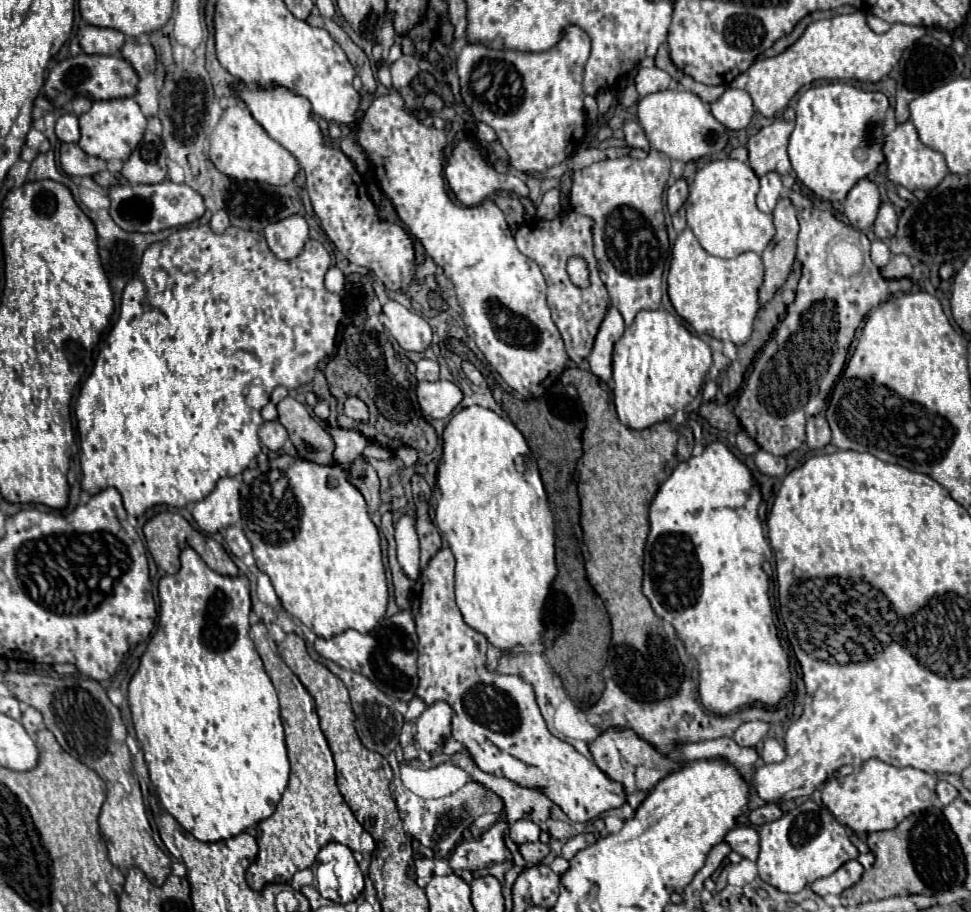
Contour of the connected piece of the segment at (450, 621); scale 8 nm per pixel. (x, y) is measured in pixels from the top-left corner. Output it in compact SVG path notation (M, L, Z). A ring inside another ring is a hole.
M443 547L435 553L429 565L421 571L417 585L413 587L411 605L413 617L417 623L417 637L419 637L419 685L415 695L423 699L427 705L435 701L445 701L453 709L453 739L463 743L469 755L473 757L475 765L491 775L507 777L521 787L541 789L555 805L563 809L563 813L577 823L587 823L601 815L603 811L621 807L627 799L623 785L607 779L599 767L575 751L569 743L557 739L549 729L539 711L535 701L533 685L527 683L519 675L499 675L487 669L487 639L483 633L475 631L463 621L463 615L455 603L455 587L453 587L453 571L455 571L455 557L449 547Z

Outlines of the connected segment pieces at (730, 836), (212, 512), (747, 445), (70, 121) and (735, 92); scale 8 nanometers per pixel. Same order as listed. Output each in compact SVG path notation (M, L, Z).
M736 826L735 829L731 829L725 835L725 841L741 857L745 857L749 861L757 861L757 855L759 855L759 835L757 835L755 827Z
M233 477L219 479L217 487L193 507L193 519L205 533L217 533L237 525L241 519L239 481Z
M737 433L737 449L743 453L743 455L755 455L759 451L759 445L745 433Z
M65 113L57 119L57 127L55 127L55 133L57 137L63 141L63 143L77 143L79 141L79 119L71 113Z
M727 87L725 93L711 105L711 115L729 131L741 131L751 123L753 101L747 91Z

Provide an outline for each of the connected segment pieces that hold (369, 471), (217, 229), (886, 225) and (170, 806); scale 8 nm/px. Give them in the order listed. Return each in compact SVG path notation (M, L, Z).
M367 447L363 457L359 457L353 463L351 483L363 493L363 497L367 501L369 515L373 515L379 509L379 505L381 505L381 499L379 499L379 477L375 473L375 469L367 463L367 457L371 457L371 455L391 455L391 453L387 449L371 449L371 447Z
M217 211L217 213L213 213L209 227L211 227L213 233L223 233L223 231L229 227L229 215L227 215L225 211Z
M883 203L879 207L879 213L877 213L877 219L873 223L873 233L877 239L885 241L889 237L893 237L897 231L897 213L893 209L891 203Z
M191 549L181 551L181 569L175 575L165 575L159 581L159 625L157 633L151 637L147 651L141 657L141 665L137 673L133 675L129 683L129 707L133 713L133 725L137 731L139 747L145 753L145 763L149 769L151 783L157 789L159 801L167 813L171 813L179 825L189 831L195 839L203 843L217 843L223 839L231 839L249 827L259 825L263 819L271 817L285 787L289 781L289 759L287 759L287 747L285 747L285 733L283 723L279 715L279 699L277 691L265 673L263 661L259 653L255 651L253 641L249 639L249 611L251 611L251 599L249 599L249 581L245 575L237 577L223 577L215 571L211 571L203 559Z

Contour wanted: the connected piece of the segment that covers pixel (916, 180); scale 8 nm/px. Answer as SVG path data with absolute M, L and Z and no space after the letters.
M905 121L905 123L897 125L885 137L883 155L885 155L885 163L887 163L887 179L893 185L903 185L909 191L915 191L915 189L933 189L947 175L947 165L945 165L943 155L937 153L937 151L933 151L933 149L929 149L927 145L923 145L919 141L917 129L913 127L911 121Z

